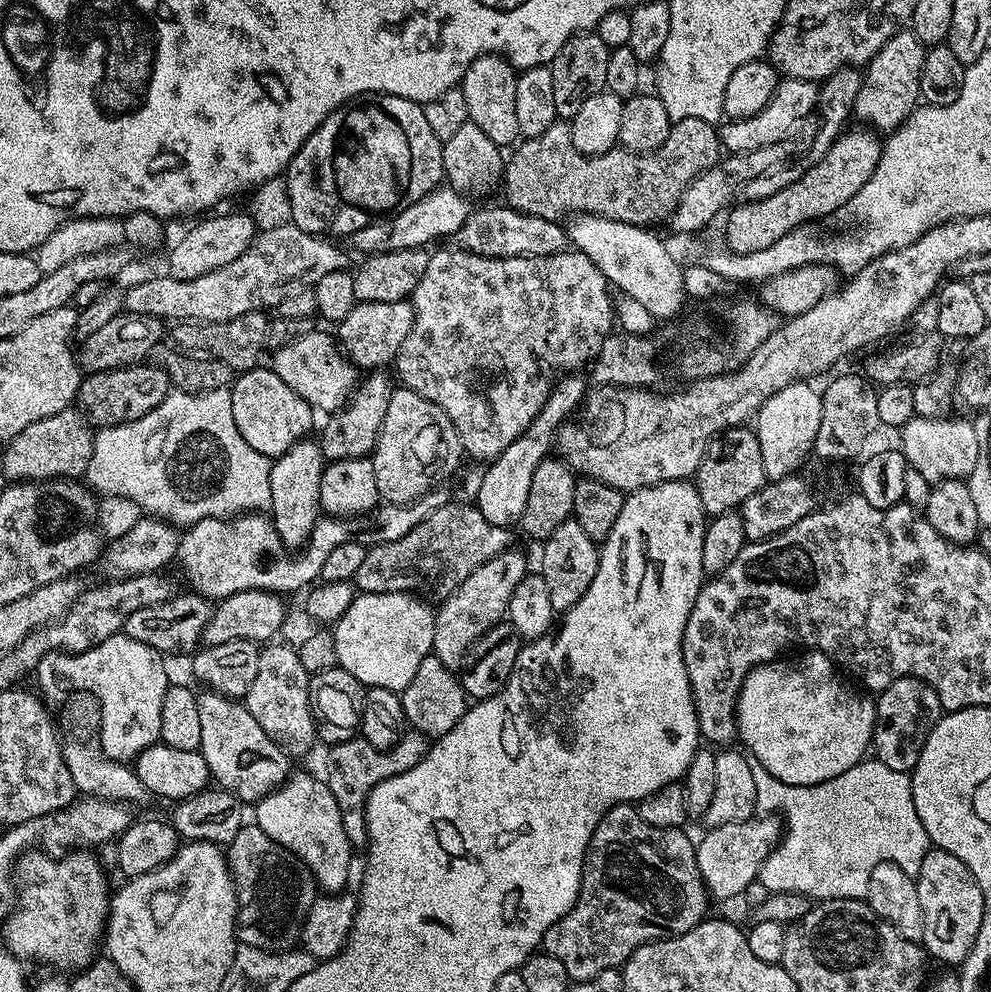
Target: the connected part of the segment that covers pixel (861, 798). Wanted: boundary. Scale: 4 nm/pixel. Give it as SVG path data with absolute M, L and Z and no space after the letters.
M748 756L748 761L750 762L752 777L754 777L754 786L758 790L758 798L756 799L757 809L764 814L779 814L782 817L780 842L772 849L771 854L766 858L766 862L762 862L758 877L758 882L762 886L766 886L766 890L770 894L774 892L794 892L796 895L805 897L812 902L863 900L868 894L870 874L874 870L874 866L878 866L879 864L897 864L906 875L913 878L916 877L918 870L922 866L922 858L926 858L926 854L928 853L930 841L926 834L926 826L922 826L922 818L918 818L918 810L914 810L914 790L912 789L912 777L909 773L890 770L890 766L886 766L881 760L865 758L850 770L846 770L846 774L838 774L838 778L830 778L826 782L815 784L814 786L794 786L793 784L787 784L778 778L774 778L774 774L770 774L770 770L766 770L766 766L762 766L762 762L758 762L758 758Z

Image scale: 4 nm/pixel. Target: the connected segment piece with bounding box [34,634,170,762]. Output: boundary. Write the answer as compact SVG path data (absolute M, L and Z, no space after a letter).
M117 634L106 638L98 646L85 652L51 652L38 662L34 677L40 683L39 691L45 697L56 696L59 692L69 694L78 691L89 691L100 704L100 748L104 755L121 762L135 761L142 750L151 748L160 740L162 730L162 702L166 698L166 690L170 687L168 672L164 669L165 657L155 652L142 642L134 642L134 638Z

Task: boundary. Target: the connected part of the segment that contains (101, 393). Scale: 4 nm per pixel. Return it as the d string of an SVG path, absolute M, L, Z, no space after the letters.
M141 362L132 364L129 368L87 373L80 381L78 404L83 415L93 425L109 428L115 424L134 422L150 414L150 410L154 410L154 406L163 402L169 391L168 375L147 362Z

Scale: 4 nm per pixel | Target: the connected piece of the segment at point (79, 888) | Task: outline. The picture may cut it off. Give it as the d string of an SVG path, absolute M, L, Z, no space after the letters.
M29 850L16 862L15 875L18 877L18 895L12 912L2 922L4 928L3 947L13 956L25 962L37 960L40 964L49 964L52 968L61 968L67 974L75 974L88 967L97 959L96 947L101 947L106 932L110 911L110 888L108 876L100 869L95 851L72 850L69 856L61 860L51 860L41 850Z

